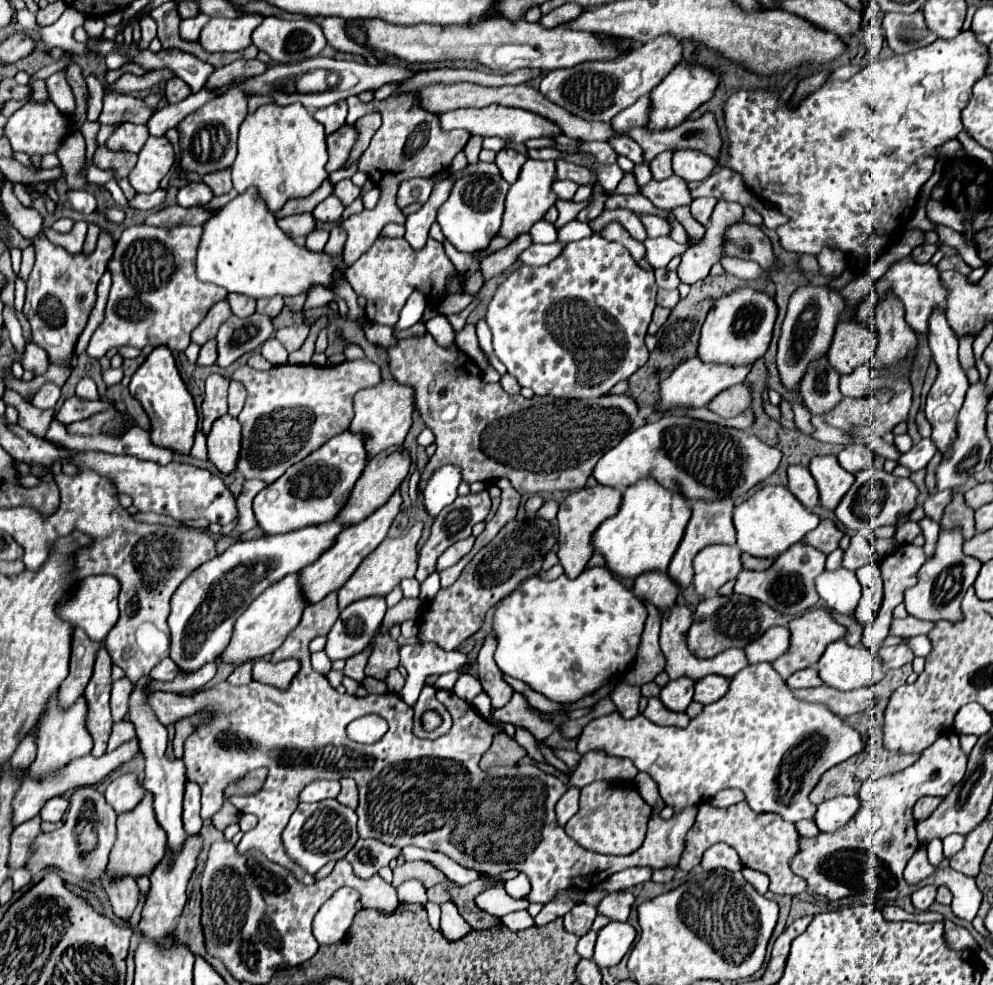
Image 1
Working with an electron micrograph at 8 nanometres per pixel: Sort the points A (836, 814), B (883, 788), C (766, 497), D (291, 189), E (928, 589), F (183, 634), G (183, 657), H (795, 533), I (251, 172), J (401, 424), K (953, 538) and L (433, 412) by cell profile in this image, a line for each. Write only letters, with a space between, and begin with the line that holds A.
A
B
C H
D I
E K
F G
J
L

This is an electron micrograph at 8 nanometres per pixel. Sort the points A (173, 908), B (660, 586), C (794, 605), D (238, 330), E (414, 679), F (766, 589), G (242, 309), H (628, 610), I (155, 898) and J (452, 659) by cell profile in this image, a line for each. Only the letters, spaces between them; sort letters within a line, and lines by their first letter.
A I
B
C F
D
E J
G
H

